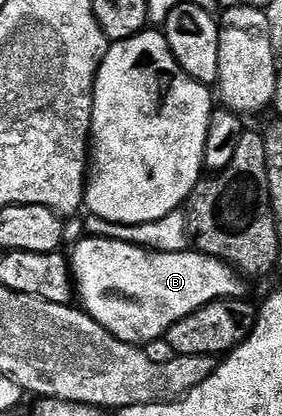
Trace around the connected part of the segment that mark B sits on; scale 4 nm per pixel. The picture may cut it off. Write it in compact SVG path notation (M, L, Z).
M91 235L86 236L86 239L80 241L73 252L70 252L70 263L71 277L74 279L75 293L78 301L80 300L81 309L106 331L112 332L117 339L134 345L145 346L163 339L172 324L210 303L247 297L247 281L233 266L220 261L219 258L188 248L180 253L164 253L147 250L146 247L136 246L131 242Z

